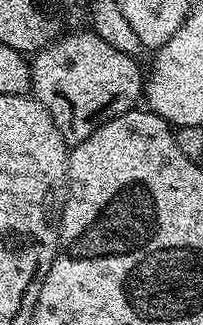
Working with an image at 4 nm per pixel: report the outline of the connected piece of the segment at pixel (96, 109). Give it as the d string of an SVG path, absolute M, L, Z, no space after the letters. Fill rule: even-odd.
M93 31L71 32L50 41L30 58L29 64L35 100L47 108L63 140L74 147L89 139L109 119L140 104L145 93L145 73L139 70L136 58L117 51L117 47L109 47Z

